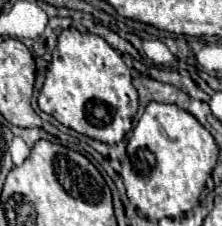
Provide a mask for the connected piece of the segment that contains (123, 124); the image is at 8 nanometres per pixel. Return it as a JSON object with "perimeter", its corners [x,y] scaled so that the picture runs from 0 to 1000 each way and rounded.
{"perimeter":[[[288,128],[261,164],[243,261],[216,288],[171,465],[279,553],[477,642],[532,642],[595,562],[622,491],[622,412],[541,226],[505,217],[441,155]]]}

